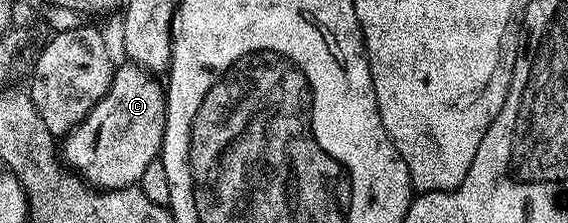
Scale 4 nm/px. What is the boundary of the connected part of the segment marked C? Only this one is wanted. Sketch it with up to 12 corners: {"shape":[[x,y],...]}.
{"shape":[[136,63],[59,147],[90,187],[137,185],[160,156],[165,87]]}

